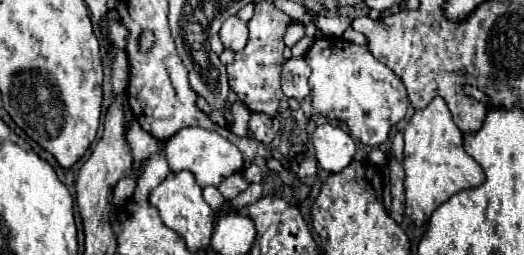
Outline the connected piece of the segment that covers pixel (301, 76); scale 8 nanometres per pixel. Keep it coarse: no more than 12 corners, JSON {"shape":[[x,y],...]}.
{"shape":[[304,59],[282,67],[282,91],[302,101],[310,95],[310,67]]}

